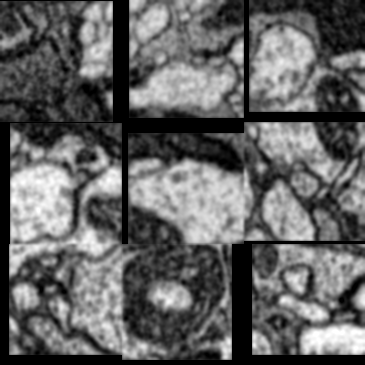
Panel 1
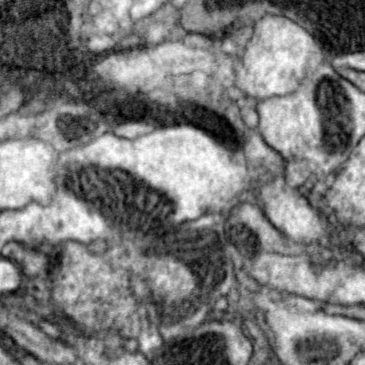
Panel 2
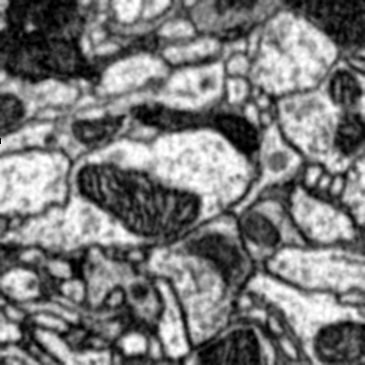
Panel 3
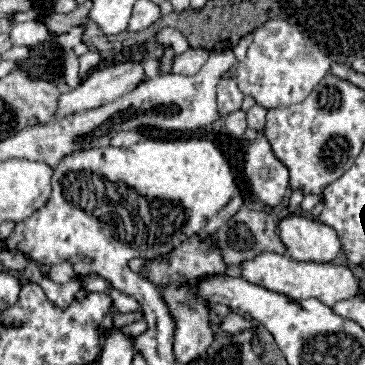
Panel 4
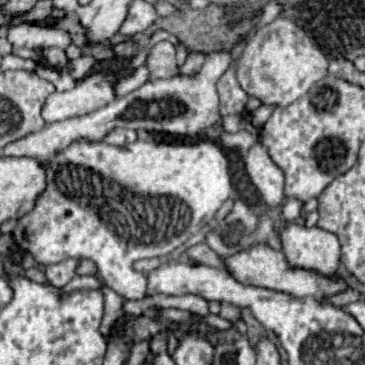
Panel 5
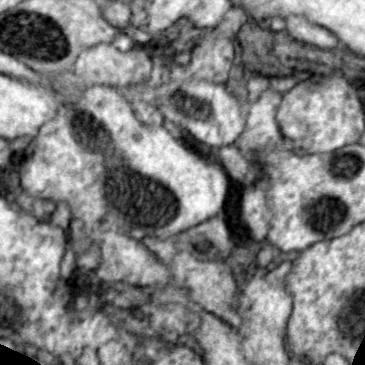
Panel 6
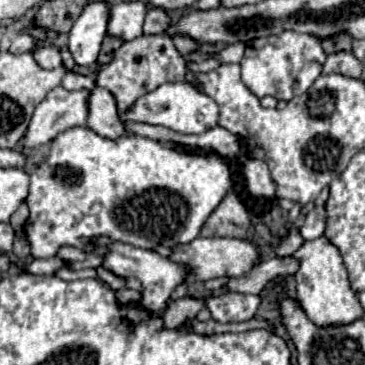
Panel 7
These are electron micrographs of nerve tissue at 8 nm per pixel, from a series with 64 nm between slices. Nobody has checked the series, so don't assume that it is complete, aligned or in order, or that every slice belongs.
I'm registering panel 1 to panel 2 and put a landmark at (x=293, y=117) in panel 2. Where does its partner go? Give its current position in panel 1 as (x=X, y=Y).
(x=294, y=131)

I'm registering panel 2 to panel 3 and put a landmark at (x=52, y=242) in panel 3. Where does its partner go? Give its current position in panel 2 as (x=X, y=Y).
(x=30, y=236)

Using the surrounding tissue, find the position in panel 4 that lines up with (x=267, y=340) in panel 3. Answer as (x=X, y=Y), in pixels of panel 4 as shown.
(x=252, y=351)

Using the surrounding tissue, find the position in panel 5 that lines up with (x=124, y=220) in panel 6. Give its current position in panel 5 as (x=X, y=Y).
(x=145, y=244)

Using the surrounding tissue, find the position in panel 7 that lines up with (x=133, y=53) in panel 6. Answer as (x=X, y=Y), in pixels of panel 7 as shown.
(x=79, y=87)

